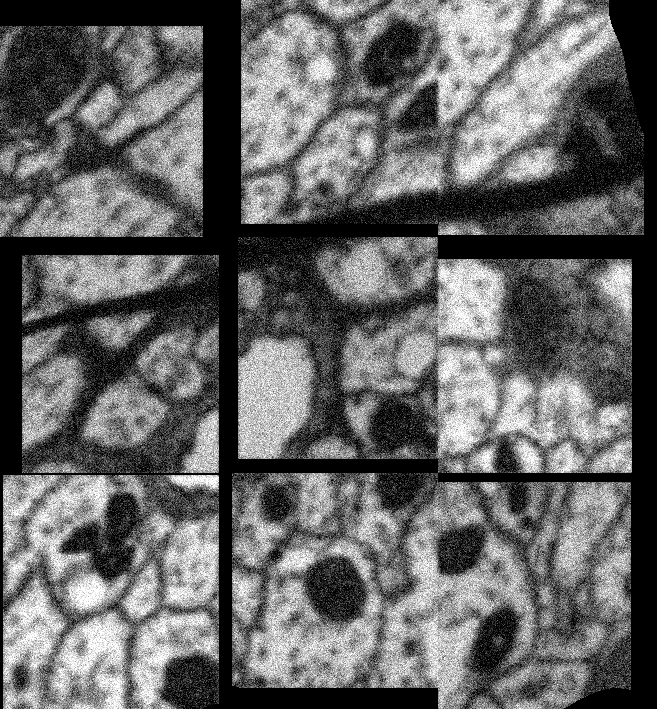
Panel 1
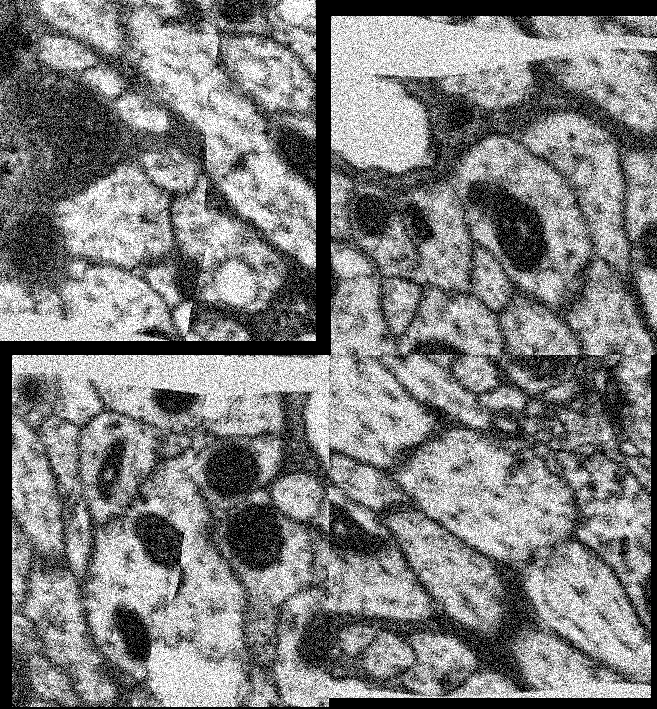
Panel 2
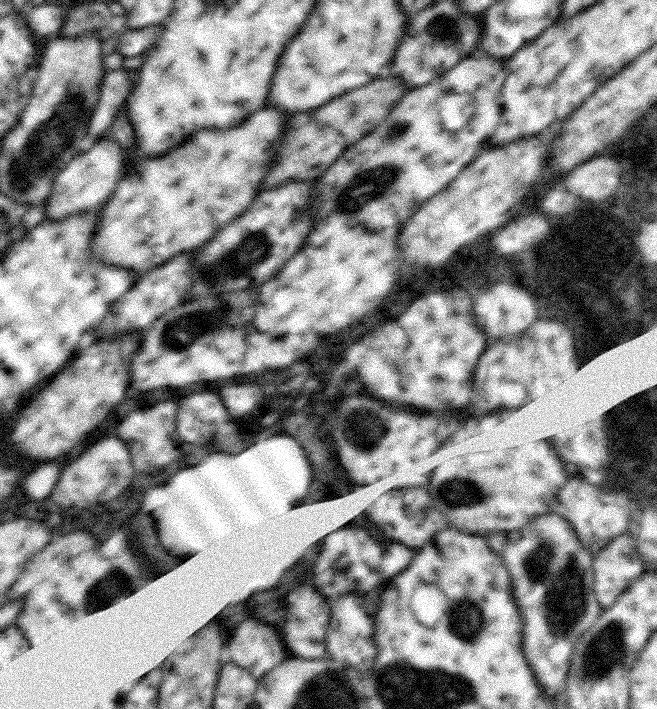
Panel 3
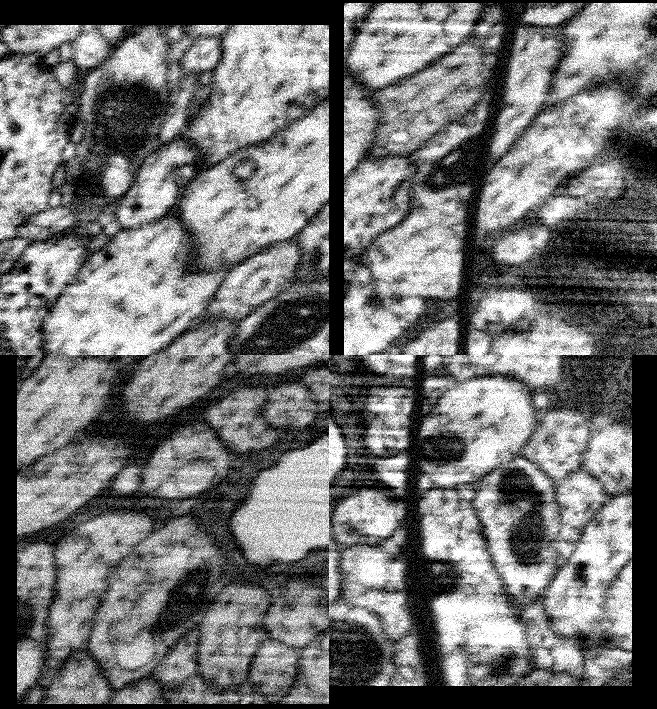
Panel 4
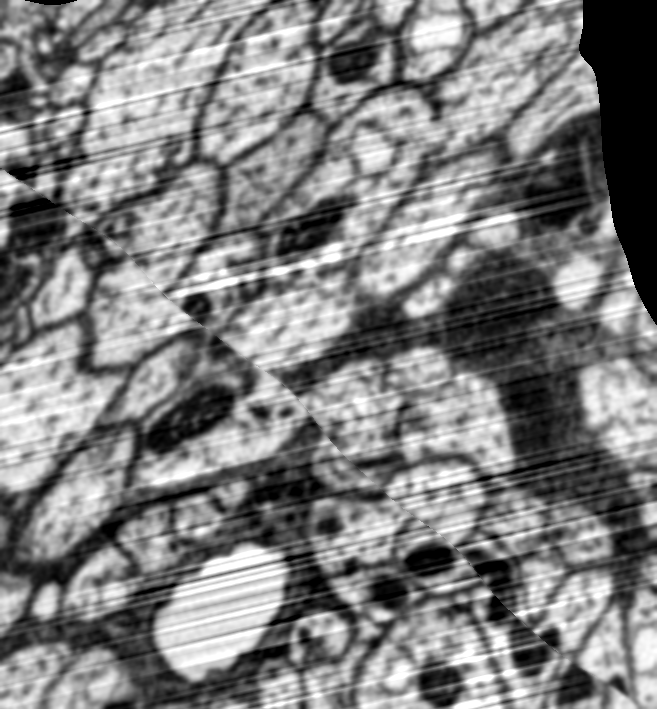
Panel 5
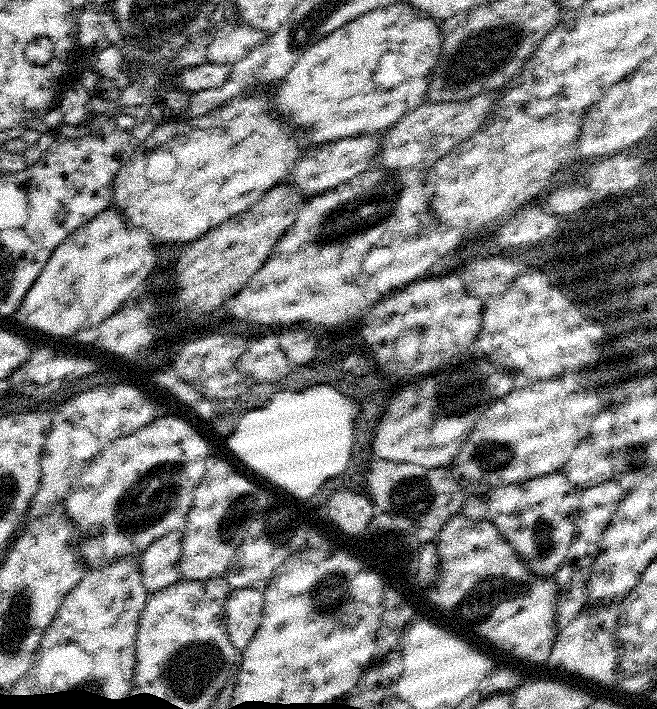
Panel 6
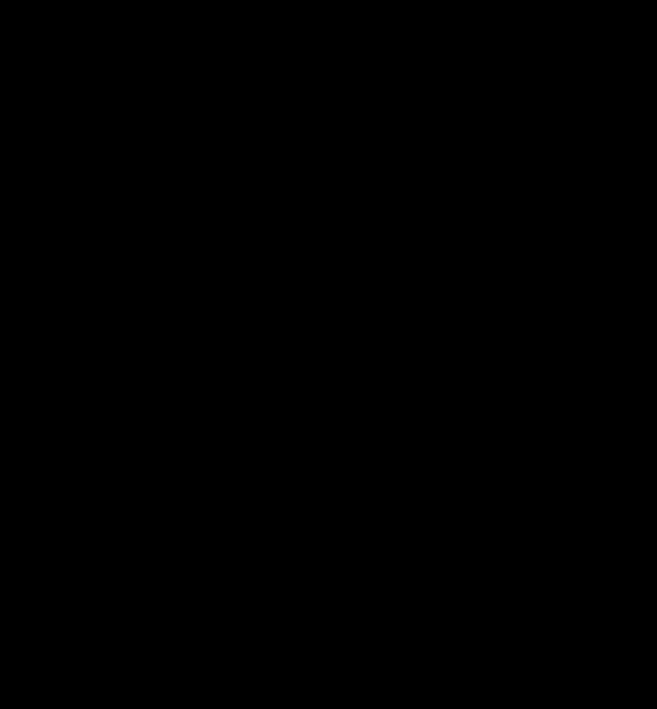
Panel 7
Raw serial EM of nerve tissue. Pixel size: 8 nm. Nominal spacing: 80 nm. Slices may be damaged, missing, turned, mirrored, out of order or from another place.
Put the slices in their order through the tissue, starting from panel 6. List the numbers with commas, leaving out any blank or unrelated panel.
6, 2, 1, 4, 5, 3

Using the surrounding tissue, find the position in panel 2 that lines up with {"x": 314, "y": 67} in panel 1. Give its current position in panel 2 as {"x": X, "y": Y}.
{"x": 304, "y": 3}

